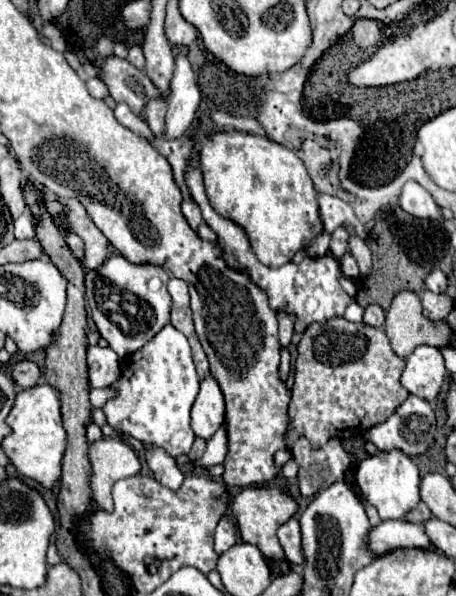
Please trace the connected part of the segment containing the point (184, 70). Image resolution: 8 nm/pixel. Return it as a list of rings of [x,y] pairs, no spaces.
[[[184,53],[176,57],[176,69],[168,87],[168,113],[166,113],[166,139],[176,139],[190,127],[200,105],[200,91],[192,65]]]

